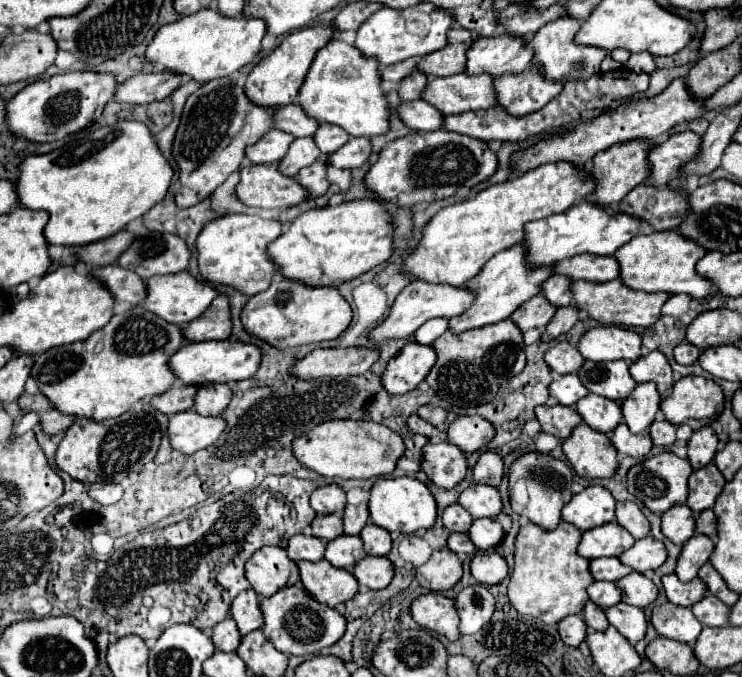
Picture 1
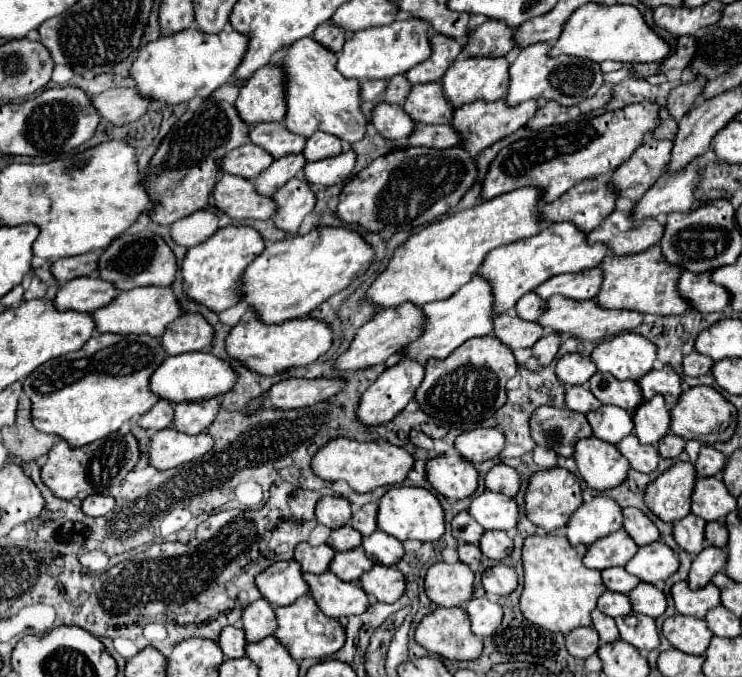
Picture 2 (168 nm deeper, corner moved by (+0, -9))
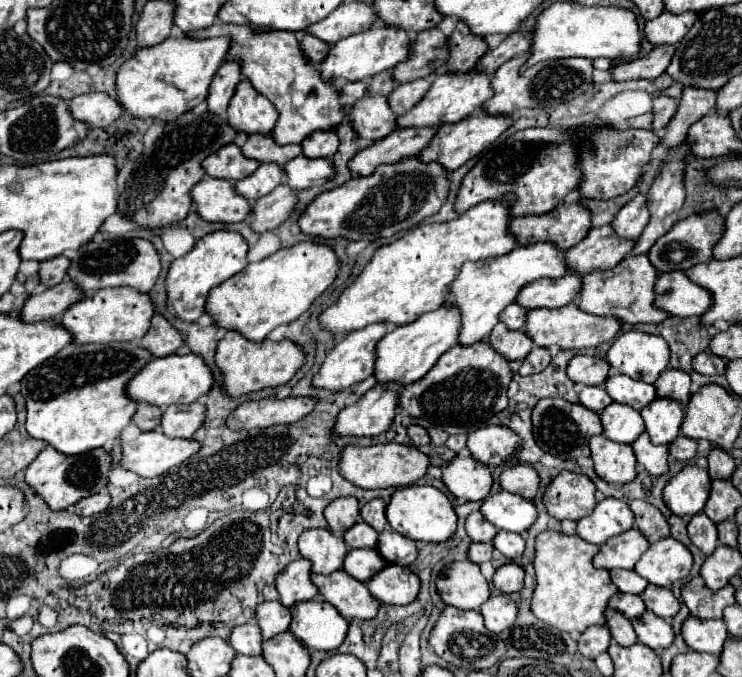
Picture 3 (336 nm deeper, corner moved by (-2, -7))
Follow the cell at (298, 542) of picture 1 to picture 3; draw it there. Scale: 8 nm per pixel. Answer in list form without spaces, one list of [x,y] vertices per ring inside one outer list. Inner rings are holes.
[[[306,530],[300,540],[300,556],[312,562],[312,572],[330,574],[342,566],[346,544],[342,538],[332,536],[330,530]]]

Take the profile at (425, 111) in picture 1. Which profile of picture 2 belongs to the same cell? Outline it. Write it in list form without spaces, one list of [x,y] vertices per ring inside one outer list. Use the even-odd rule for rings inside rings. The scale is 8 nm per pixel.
[[[380,102],[372,108],[370,122],[386,140],[404,140],[416,126],[400,106],[392,106],[386,102]]]

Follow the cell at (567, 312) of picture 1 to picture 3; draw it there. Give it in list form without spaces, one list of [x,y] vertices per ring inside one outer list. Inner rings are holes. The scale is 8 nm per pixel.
[[[534,346],[532,352],[524,358],[518,374],[522,374],[522,376],[538,374],[538,372],[542,372],[544,368],[548,368],[550,360],[552,360],[552,356],[550,356],[550,350],[548,350],[548,348],[538,348],[538,346]]]

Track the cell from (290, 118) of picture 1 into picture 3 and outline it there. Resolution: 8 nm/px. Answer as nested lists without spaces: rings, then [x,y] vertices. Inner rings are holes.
[[[250,134],[246,144],[242,146],[242,152],[244,152],[244,156],[254,158],[258,162],[276,162],[276,164],[284,166],[292,158],[300,156],[302,148],[300,148],[300,144],[278,146],[270,134]]]

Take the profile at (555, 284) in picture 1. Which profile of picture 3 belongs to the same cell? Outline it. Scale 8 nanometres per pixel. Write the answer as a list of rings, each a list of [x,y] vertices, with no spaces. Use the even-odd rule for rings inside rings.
[[[514,302],[514,304],[510,304],[510,308],[506,308],[506,312],[502,312],[502,322],[512,330],[524,330],[526,314],[528,314],[528,310]]]

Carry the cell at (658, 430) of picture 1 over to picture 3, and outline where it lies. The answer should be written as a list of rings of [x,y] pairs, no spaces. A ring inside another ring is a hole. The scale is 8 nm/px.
[[[678,436],[678,440],[670,442],[670,456],[674,456],[676,460],[690,460],[696,456],[696,440],[686,438],[686,436]]]

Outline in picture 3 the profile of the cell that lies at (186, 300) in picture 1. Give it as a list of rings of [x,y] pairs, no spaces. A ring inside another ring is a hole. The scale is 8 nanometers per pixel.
[[[104,288],[98,290],[96,294],[88,294],[84,300],[68,308],[60,322],[64,328],[72,332],[74,342],[108,344],[108,342],[140,340],[148,332],[154,314],[156,306],[148,294],[142,294],[136,288]]]

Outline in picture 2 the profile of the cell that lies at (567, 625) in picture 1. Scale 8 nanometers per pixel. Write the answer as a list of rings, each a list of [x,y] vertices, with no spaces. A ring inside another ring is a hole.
[[[592,626],[576,628],[566,636],[566,648],[576,658],[588,658],[588,656],[596,654],[596,650],[600,648],[598,632]]]

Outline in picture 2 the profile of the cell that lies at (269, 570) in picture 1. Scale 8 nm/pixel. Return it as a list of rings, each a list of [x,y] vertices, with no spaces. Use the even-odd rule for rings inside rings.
[[[296,560],[272,564],[256,578],[256,584],[272,608],[296,602],[300,596],[306,596],[310,592],[308,584],[302,578],[302,566]]]

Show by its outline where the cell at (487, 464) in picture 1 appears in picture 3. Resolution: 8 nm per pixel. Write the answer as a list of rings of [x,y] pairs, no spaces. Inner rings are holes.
[[[526,464],[510,466],[500,474],[500,486],[506,492],[532,500],[538,490],[538,474],[532,466],[526,466]]]

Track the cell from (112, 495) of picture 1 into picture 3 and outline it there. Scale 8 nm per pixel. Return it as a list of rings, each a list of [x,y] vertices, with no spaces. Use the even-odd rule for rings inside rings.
[[[102,492],[102,494],[92,494],[88,498],[82,498],[78,504],[76,504],[76,514],[78,516],[92,516],[92,514],[98,514],[102,510],[106,510],[110,504],[110,494],[108,492]]]

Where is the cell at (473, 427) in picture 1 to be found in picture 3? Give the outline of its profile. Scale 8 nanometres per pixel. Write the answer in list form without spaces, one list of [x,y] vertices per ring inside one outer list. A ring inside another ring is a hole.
[[[484,426],[468,436],[468,450],[472,458],[486,466],[500,466],[512,452],[516,452],[520,440],[506,426]]]

